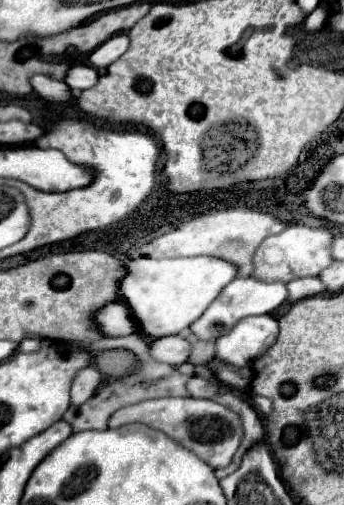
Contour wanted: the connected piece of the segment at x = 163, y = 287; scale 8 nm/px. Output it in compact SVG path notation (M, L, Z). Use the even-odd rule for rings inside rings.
M139 257L139 259L129 259L125 263L127 275L121 281L121 295L127 299L127 305L131 307L133 315L137 317L141 329L149 337L163 337L163 335L177 335L185 327L189 327L193 321L197 321L203 315L203 309L207 309L219 293L235 279L237 275L237 265L219 257L187 257L187 259L149 259L149 257Z

